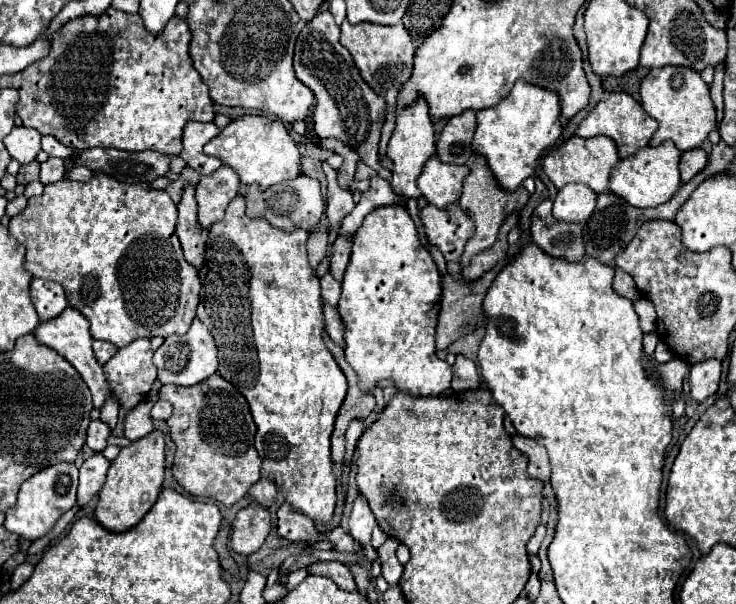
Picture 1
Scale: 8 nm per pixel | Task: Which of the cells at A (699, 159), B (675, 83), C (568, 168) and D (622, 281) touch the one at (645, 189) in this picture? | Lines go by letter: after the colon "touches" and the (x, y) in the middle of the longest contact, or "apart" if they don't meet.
A: touches (679, 169)
B: touches (664, 141)
C: touches (609, 176)
D: apart

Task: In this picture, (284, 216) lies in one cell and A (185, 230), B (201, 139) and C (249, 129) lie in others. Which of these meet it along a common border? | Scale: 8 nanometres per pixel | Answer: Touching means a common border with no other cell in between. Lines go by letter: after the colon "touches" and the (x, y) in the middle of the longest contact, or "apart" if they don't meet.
A: apart
B: apart
C: touches (272, 185)

